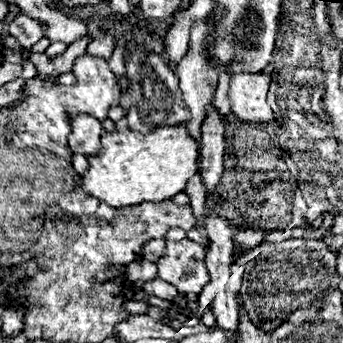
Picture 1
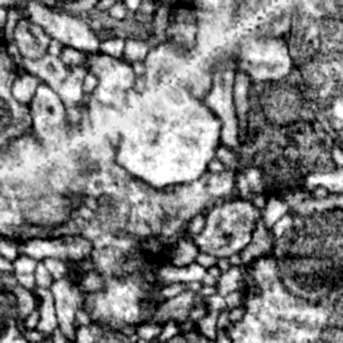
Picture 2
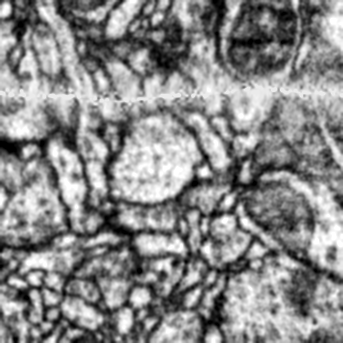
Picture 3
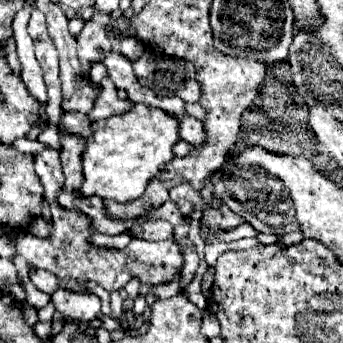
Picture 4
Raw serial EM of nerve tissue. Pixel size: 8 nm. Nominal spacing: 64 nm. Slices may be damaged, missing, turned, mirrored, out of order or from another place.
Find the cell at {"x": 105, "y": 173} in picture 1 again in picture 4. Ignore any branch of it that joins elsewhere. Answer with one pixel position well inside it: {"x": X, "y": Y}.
{"x": 118, "y": 161}

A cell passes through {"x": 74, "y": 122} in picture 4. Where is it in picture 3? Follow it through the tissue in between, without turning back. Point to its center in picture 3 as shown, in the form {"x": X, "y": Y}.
{"x": 111, "y": 134}

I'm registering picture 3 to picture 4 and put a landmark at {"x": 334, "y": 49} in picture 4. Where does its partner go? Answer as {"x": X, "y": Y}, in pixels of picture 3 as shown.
{"x": 340, "y": 75}

